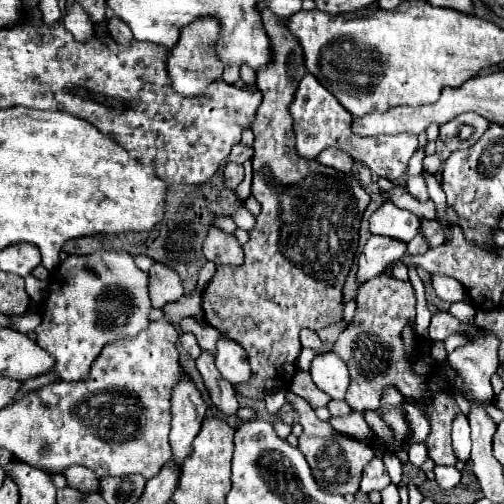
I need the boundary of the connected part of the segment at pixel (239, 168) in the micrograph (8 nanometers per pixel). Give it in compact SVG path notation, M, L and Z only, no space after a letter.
M229 161L225 165L225 169L223 169L223 175L225 175L225 183L231 189L235 189L241 183L241 179L243 179L243 165L233 165L233 161Z

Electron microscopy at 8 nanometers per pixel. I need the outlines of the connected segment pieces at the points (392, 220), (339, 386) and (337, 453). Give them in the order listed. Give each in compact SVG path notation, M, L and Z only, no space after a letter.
M391 201L383 203L369 219L369 231L381 237L393 237L409 243L419 229L419 219L405 209L399 209Z
M331 351L315 355L311 361L311 377L319 389L331 395L331 399L343 399L349 389L347 365Z
M303 433L299 437L299 449L309 463L317 485L325 493L337 493L337 495L357 493L359 481L361 481L361 471L373 459L373 449L367 443L359 443L359 441L349 439L349 437L321 441L319 437L305 437L305 433Z

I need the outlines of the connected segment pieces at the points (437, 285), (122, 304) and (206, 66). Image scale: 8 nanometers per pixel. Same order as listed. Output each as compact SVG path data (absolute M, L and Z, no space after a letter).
M431 275L431 283L433 283L433 289L439 299L443 299L447 303L465 301L465 287L459 281L455 281L447 275Z
M97 251L89 257L67 257L59 269L57 279L53 283L53 303L44 301L44 313L41 325L37 327L37 345L49 351L57 363L53 371L59 373L63 381L79 381L89 375L91 363L101 353L103 345L109 341L123 339L127 335L137 335L147 327L147 315L151 311L151 301L147 295L147 279L149 275L135 267L133 257L123 251Z
M205 19L205 21L193 21L193 25L185 27L181 33L179 43L171 49L171 55L167 59L167 71L173 81L175 93L179 97L195 97L199 95L209 83L221 77L223 65L213 53L215 39L219 35L219 23L215 19Z

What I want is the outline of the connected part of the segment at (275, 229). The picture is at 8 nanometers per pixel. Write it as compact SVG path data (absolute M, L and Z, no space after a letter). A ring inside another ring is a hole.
M267 5L261 9L261 17L275 55L269 67L257 71L257 89L261 91L263 101L251 125L255 133L251 193L261 203L261 213L257 215L255 225L249 231L249 243L243 247L245 263L241 267L217 265L217 273L201 295L201 307L207 325L243 345L249 355L253 377L245 385L235 385L235 391L245 397L257 399L263 399L265 393L271 389L287 389L291 385L293 373L297 369L295 361L301 353L299 331L303 327L319 331L331 323L341 321L341 289L355 257L361 215L369 205L369 195L361 187L359 179L355 179L351 173L341 173L317 161L297 157L297 149L293 145L293 117L289 113L289 105L295 97L301 77L307 73L303 49L297 37L287 29L285 17L277 17ZM265 369L271 369L271 373L263 375Z

